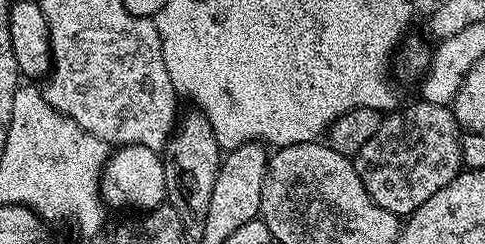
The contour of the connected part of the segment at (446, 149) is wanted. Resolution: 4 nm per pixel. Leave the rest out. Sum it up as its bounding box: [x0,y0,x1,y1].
[352,99,462,215]

